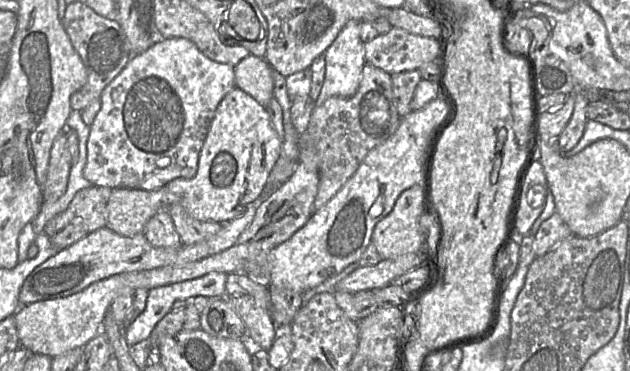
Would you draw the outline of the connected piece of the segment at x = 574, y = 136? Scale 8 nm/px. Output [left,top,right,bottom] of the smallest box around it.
[557,89,589,152]

